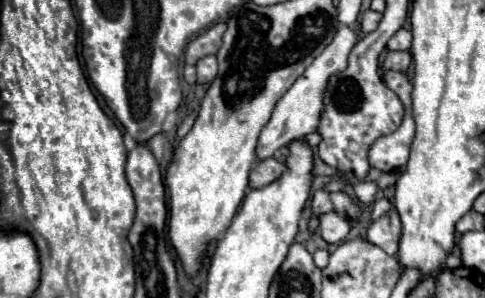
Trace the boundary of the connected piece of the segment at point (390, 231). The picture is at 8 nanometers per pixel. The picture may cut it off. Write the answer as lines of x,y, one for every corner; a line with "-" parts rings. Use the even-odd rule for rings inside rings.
390,208
386,214
382,214
374,224
368,228
368,240
376,246
380,246
388,254
396,254
398,240
400,240
400,216
394,208

